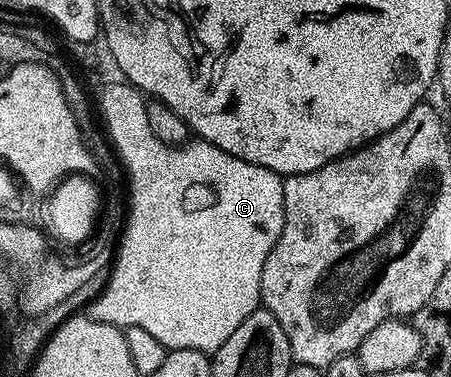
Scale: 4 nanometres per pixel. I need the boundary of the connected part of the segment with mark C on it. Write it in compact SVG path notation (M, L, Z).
M126 81L118 82L111 83L104 89L103 96L99 99L99 105L97 101L97 107L99 111L100 109L103 110L103 119L107 122L105 131L109 136L109 142L114 148L114 152L125 168L126 182L128 184L131 182L131 189L129 185L129 214L125 219L125 230L122 232L121 242L118 244L117 254L113 259L111 274L105 283L107 288L92 301L89 314L93 321L108 323L120 329L128 327L145 329L152 337L157 337L157 341L161 341L161 345L165 345L173 351L177 349L197 349L198 351L213 353L217 349L221 349L221 345L225 345L225 341L229 341L229 337L233 337L237 325L241 325L241 321L245 321L245 317L249 317L249 313L253 313L260 306L261 269L265 265L265 257L269 257L277 237L281 237L281 229L283 228L283 218L285 217L285 205L283 204L284 176L265 169L261 165L241 161L241 157L233 157L233 153L225 153L225 149L217 149L217 145L207 143L201 138L188 141L181 147L170 147L161 141L157 141L157 137L153 137L153 129L149 129L147 103L143 92Z

